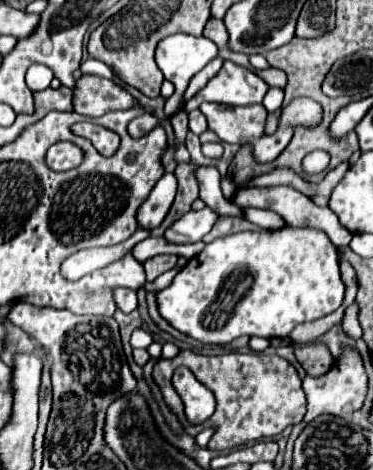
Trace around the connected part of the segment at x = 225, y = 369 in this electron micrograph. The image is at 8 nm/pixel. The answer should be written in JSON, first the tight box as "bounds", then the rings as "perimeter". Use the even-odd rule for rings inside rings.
{"bounds":[152,350,306,452],"perimeter":[[[182,350],[172,360],[160,358],[152,370],[152,378],[162,392],[166,406],[178,416],[180,424],[190,436],[196,436],[204,428],[214,430],[208,448],[218,452],[232,450],[266,436],[276,436],[286,426],[302,422],[306,414],[306,396],[302,390],[302,380],[296,368],[280,356],[272,356],[270,360],[266,360],[262,354],[236,354],[236,352],[226,356],[200,356],[190,350]],[[178,366],[190,368],[192,374],[196,374],[196,378],[216,396],[216,412],[202,424],[190,424],[186,420],[184,404],[178,392],[174,392],[172,374]]]}

